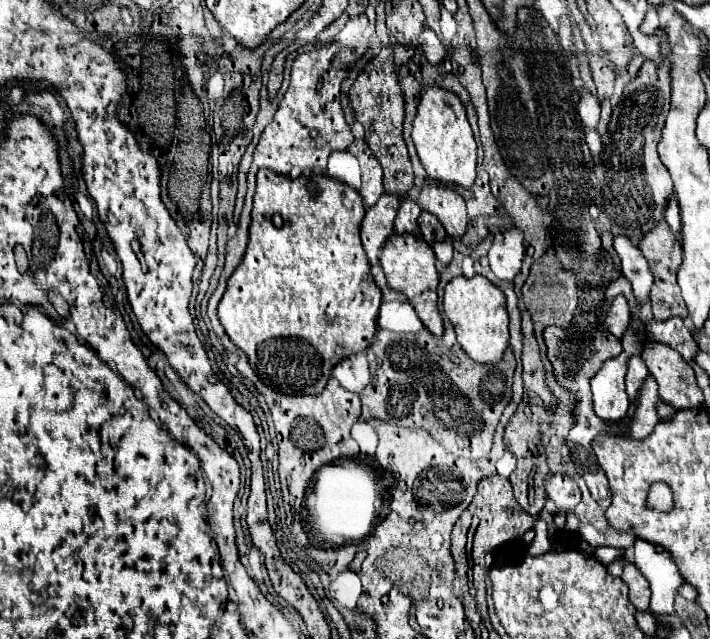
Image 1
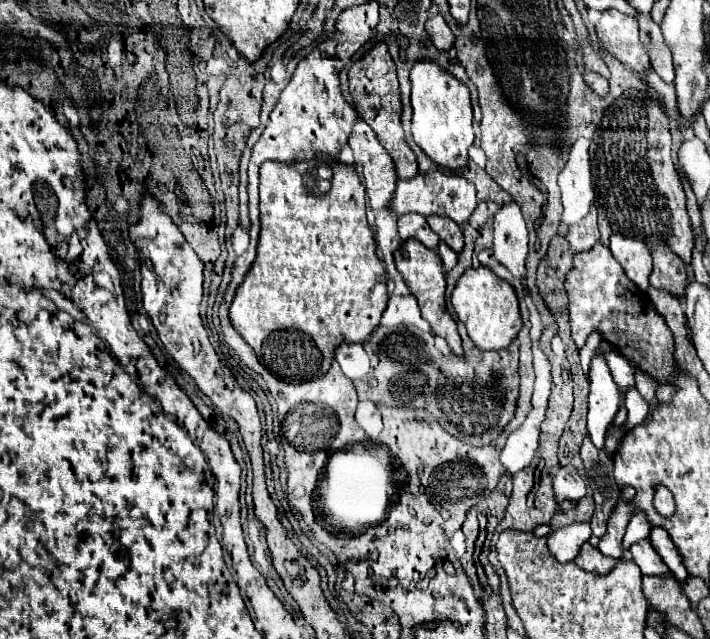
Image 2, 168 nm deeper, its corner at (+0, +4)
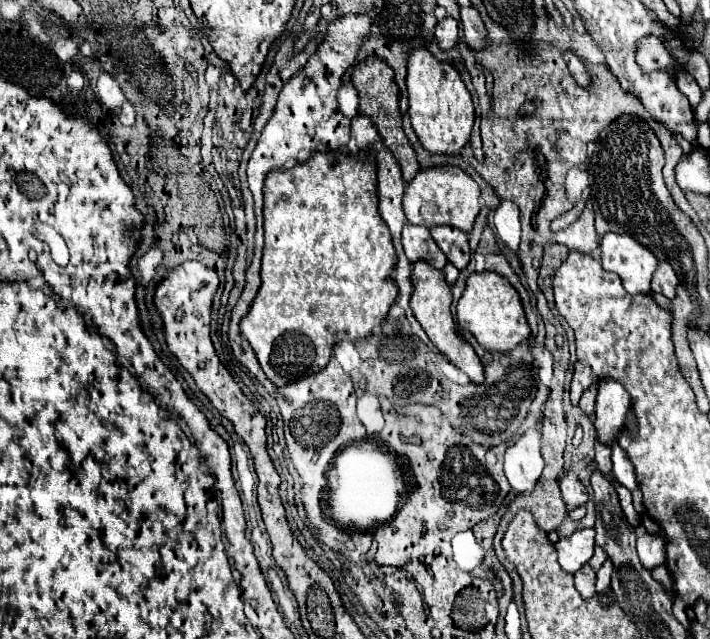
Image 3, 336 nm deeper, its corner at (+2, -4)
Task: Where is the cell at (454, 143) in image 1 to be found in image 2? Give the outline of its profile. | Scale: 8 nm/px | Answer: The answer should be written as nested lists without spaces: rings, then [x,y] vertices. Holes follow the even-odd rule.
[[[421,61],[411,69],[411,107],[413,107],[413,139],[439,167],[457,171],[469,161],[467,149],[473,145],[473,109],[469,89],[453,75],[445,73],[431,61]]]

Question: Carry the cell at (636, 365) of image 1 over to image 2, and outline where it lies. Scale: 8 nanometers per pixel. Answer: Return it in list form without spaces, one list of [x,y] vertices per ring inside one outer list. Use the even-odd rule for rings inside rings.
[[[635,387],[627,389],[625,407],[627,407],[627,423],[625,423],[627,429],[633,429],[639,423],[643,423],[649,413],[649,403],[639,395],[639,391]]]

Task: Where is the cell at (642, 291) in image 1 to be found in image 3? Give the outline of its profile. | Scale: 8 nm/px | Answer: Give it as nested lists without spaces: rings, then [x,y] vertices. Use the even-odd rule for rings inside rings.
[[[607,233],[601,237],[601,265],[621,277],[629,293],[649,293],[651,277],[659,265],[651,249],[627,235]]]

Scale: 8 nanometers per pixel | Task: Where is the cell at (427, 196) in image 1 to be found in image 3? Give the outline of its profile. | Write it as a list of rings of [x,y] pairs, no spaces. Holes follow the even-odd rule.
[[[455,165],[427,167],[427,169],[421,169],[407,183],[403,209],[405,209],[409,223],[415,223],[415,225],[445,223],[445,225],[451,225],[451,227],[457,227],[469,233],[481,209],[481,191],[479,191],[479,185],[461,167],[455,167]]]

